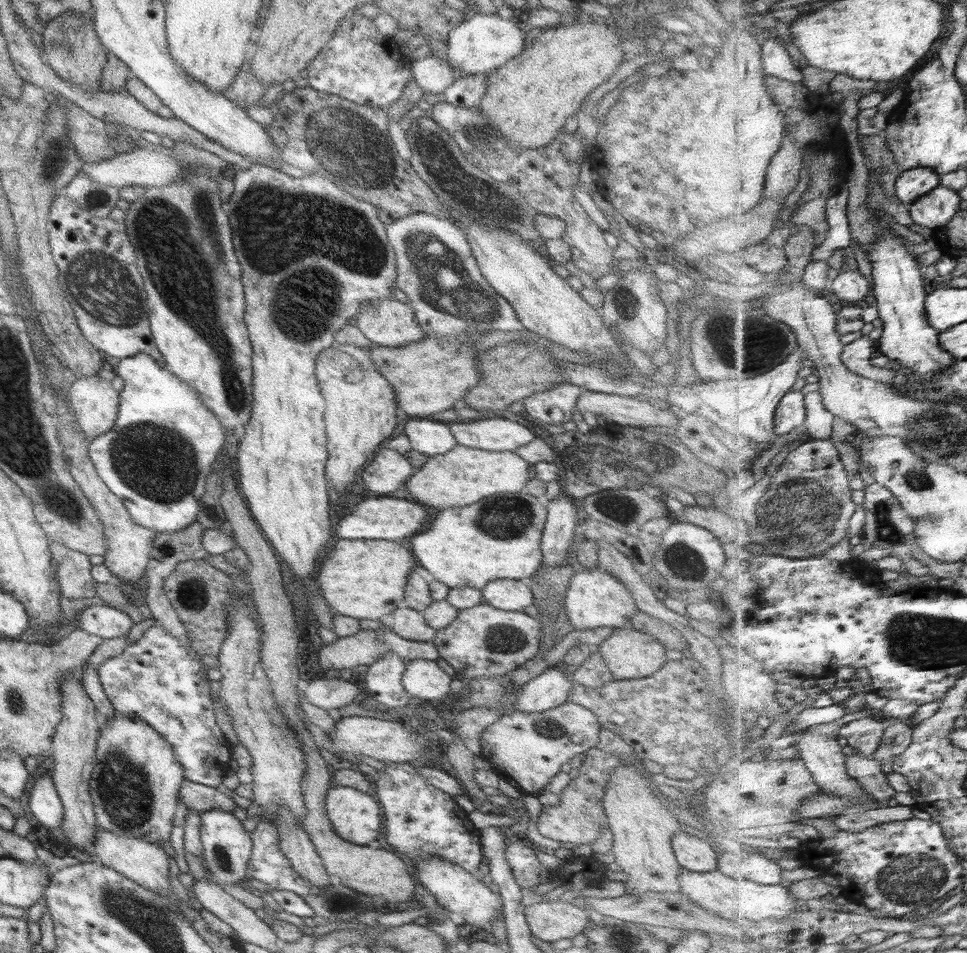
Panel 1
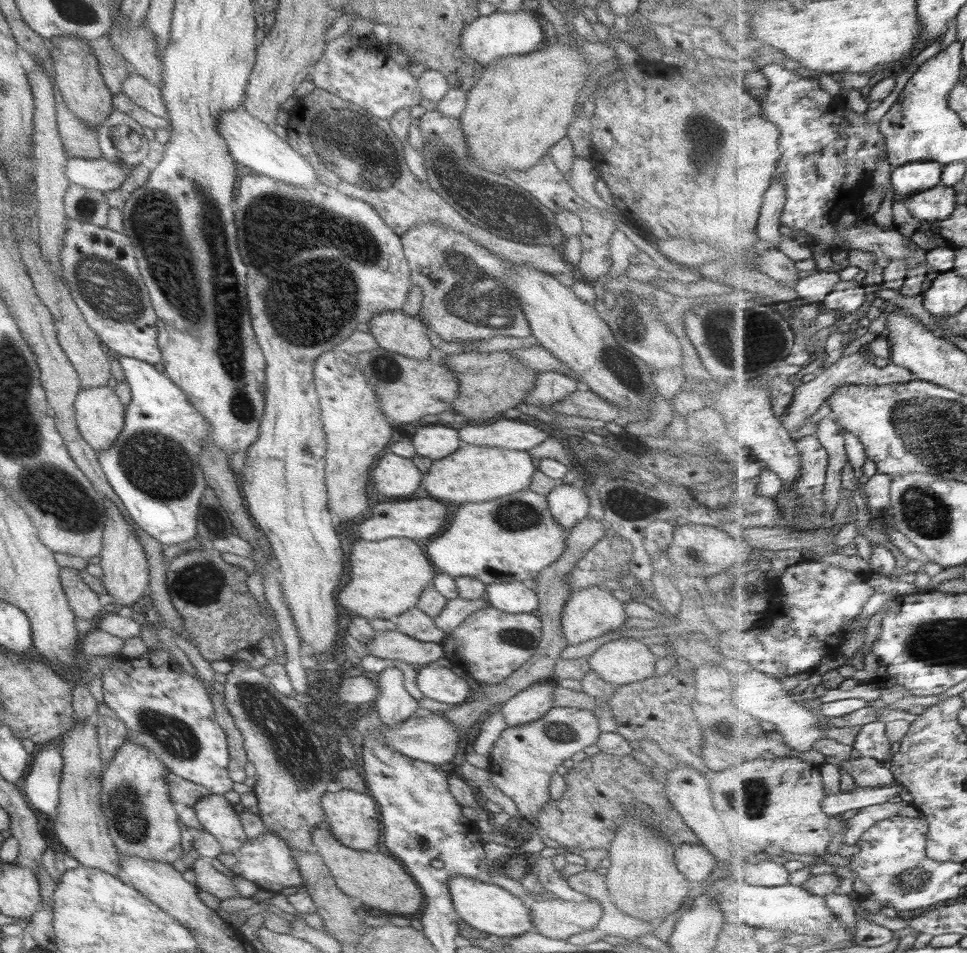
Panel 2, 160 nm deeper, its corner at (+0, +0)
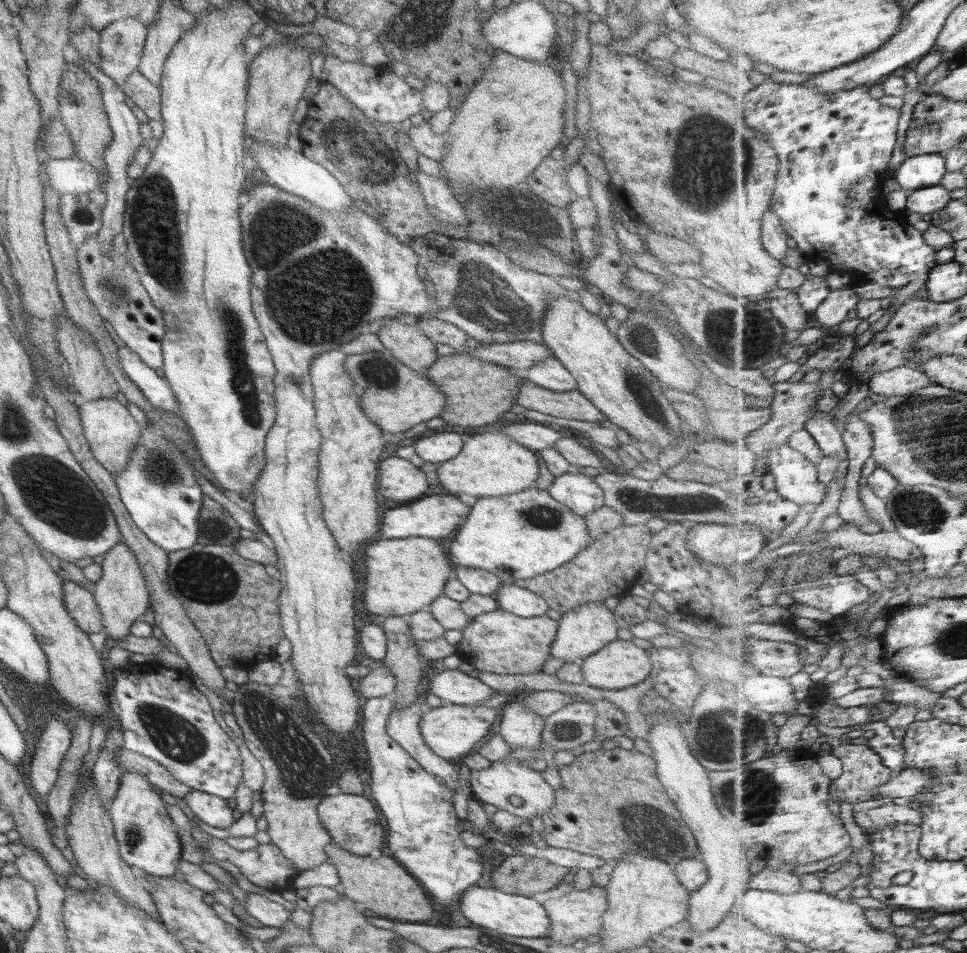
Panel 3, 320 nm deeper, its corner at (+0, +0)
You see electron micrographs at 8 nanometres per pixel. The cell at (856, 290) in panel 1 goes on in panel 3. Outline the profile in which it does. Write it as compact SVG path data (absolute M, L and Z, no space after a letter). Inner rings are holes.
M847 286L842 290L835 290L827 297L827 300L812 313L813 323L823 327L839 326L849 312L856 308L861 298L853 290L853 286Z

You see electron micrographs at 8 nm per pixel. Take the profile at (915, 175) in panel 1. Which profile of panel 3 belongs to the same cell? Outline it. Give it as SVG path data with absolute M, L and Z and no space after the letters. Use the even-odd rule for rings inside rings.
M927 153L906 157L895 176L902 188L909 191L941 184L947 172L946 158L942 153Z

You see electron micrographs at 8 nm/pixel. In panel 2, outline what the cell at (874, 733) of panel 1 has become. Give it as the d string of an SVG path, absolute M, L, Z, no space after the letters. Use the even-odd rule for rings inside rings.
M877 720L861 726L852 745L858 754L889 765L894 757L891 754L891 743L886 733L886 723Z

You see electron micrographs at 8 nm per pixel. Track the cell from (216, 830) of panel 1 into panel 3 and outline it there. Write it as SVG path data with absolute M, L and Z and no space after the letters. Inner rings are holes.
M189 790L184 794L180 803L184 809L189 809L201 822L213 828L224 829L233 822L232 809L226 803L226 799L218 796Z

